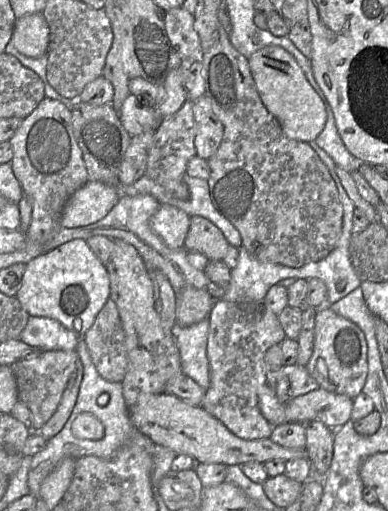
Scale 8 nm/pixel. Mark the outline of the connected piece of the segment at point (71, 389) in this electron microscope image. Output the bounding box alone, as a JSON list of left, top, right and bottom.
[37,359,83,440]

